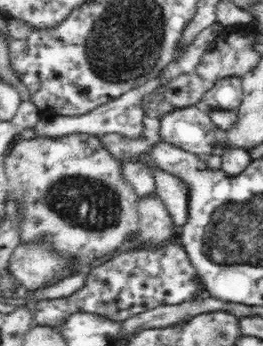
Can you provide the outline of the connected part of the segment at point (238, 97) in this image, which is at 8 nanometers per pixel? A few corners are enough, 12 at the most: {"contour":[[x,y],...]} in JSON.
{"contour":[[242,78],[219,80],[201,107],[237,110],[242,103]]}

